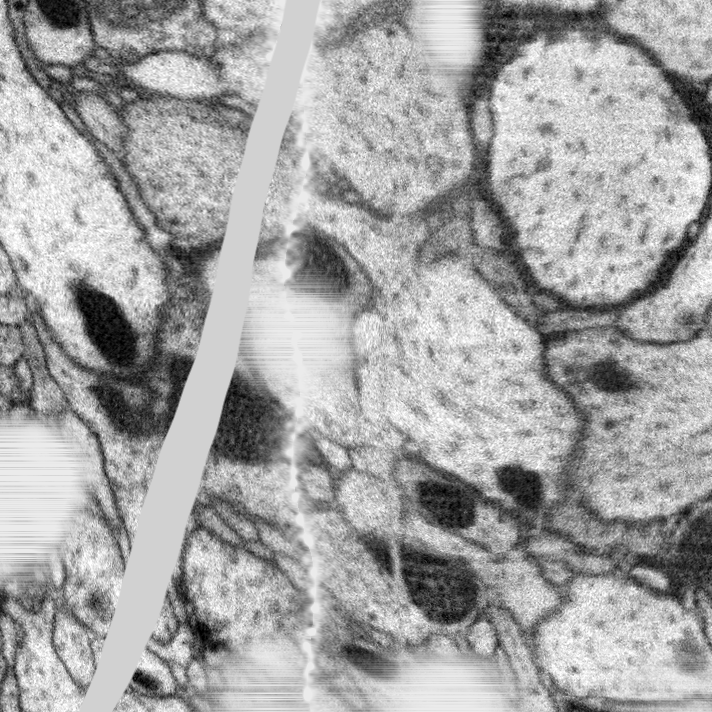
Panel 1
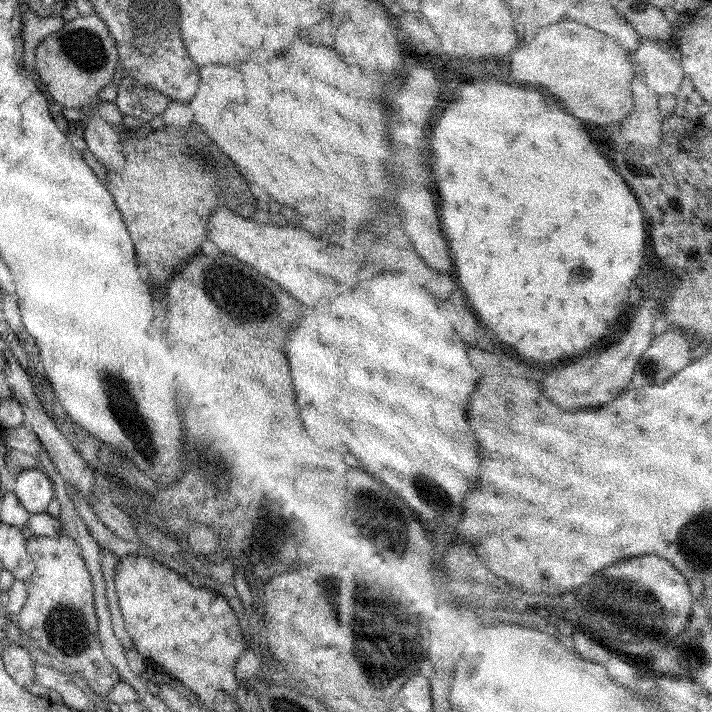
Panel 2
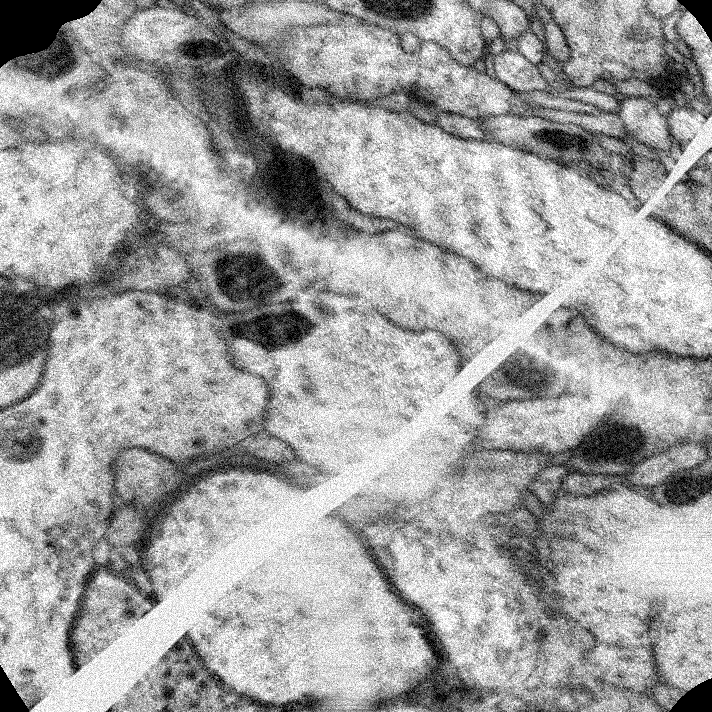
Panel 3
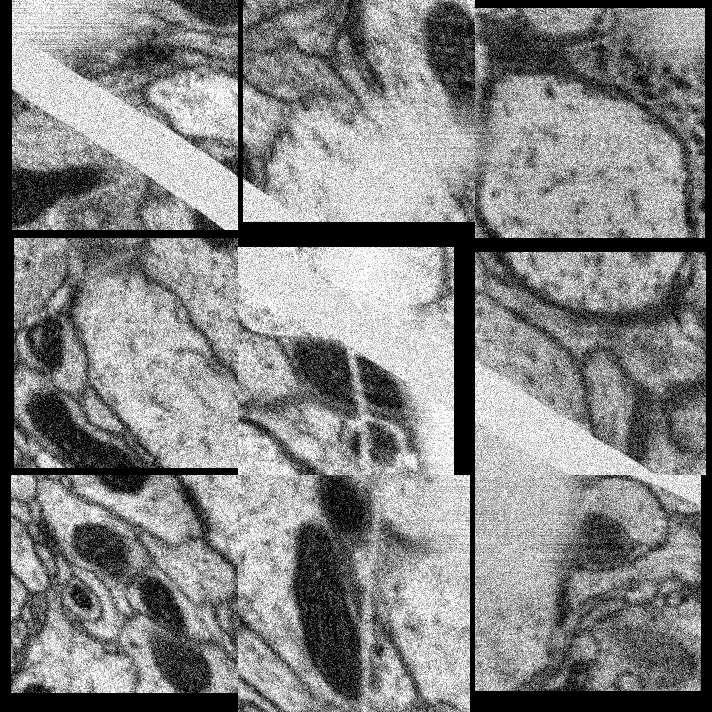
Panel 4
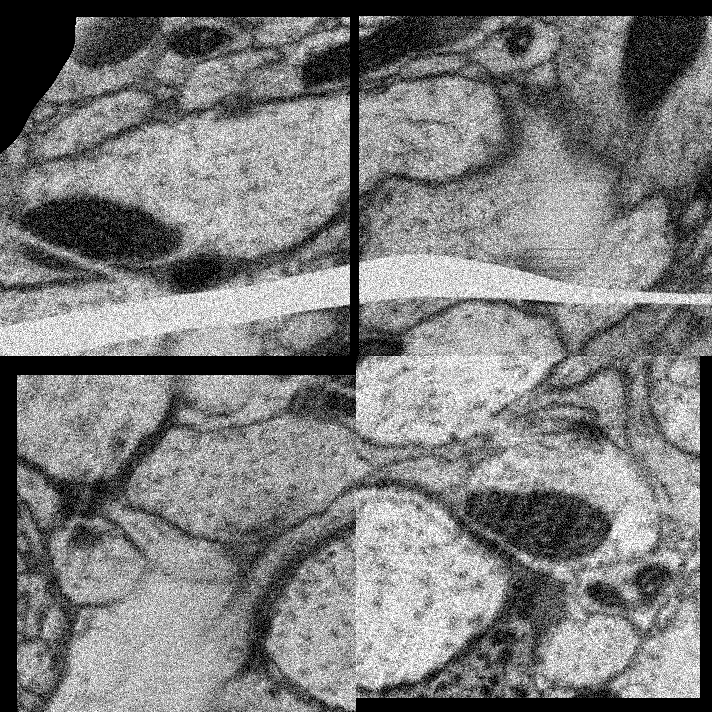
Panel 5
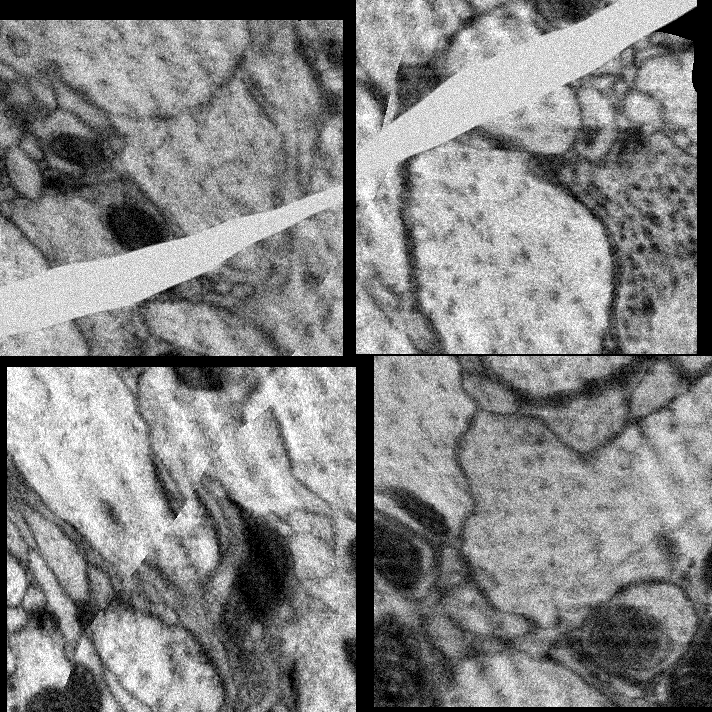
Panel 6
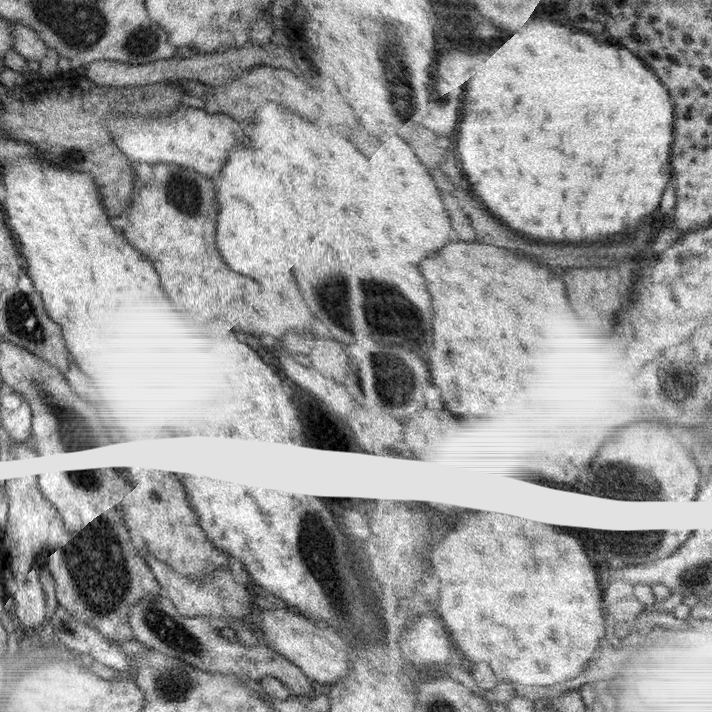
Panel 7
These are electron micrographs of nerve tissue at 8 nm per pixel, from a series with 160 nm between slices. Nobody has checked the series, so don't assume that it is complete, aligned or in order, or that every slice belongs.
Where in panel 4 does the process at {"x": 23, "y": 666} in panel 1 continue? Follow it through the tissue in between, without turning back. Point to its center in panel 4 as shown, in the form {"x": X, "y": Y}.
{"x": 61, "y": 661}

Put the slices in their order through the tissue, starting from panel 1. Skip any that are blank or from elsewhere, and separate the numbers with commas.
1, 2, 6, 3, 7, 4, 5

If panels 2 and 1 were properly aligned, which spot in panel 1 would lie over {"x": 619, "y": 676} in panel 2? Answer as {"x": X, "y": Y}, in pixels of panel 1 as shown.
{"x": 684, "y": 616}

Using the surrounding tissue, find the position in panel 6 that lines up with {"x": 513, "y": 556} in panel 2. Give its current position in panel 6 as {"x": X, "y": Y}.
{"x": 532, "y": 592}

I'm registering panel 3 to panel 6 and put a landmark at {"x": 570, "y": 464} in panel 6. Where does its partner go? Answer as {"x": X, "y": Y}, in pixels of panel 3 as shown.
{"x": 141, "y": 449}

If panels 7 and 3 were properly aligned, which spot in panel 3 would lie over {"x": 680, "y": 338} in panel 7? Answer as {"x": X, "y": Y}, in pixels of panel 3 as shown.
{"x": 41, "y": 474}

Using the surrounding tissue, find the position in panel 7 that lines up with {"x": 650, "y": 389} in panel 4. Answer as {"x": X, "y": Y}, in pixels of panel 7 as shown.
{"x": 633, "y": 321}

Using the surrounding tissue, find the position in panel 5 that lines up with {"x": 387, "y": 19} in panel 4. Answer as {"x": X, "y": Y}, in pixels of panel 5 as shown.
{"x": 592, "y": 472}

